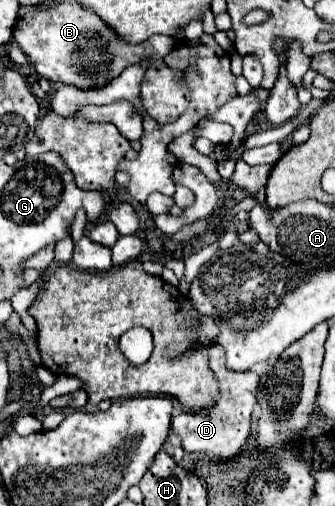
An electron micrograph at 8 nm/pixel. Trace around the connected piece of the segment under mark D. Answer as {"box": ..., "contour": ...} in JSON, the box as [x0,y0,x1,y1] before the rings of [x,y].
{"box":[171,344,259,462],"contour":[[[219,344],[209,346],[209,368],[213,370],[213,374],[219,382],[219,398],[217,398],[215,406],[175,414],[171,428],[175,434],[181,436],[183,448],[187,452],[207,454],[207,456],[217,458],[219,462],[229,462],[243,450],[245,440],[251,432],[251,412],[255,406],[257,388],[259,388],[259,374],[227,370],[225,358],[223,358],[223,348]]]}

